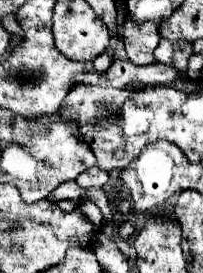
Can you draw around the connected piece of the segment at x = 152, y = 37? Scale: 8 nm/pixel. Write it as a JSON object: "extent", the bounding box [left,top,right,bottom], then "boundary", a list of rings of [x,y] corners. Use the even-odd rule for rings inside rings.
{"extent":[124,21,160,65],"boundary":[[[126,21],[124,25],[124,45],[126,45],[126,53],[128,59],[132,63],[140,63],[140,65],[150,65],[154,63],[154,49],[158,47],[160,41],[160,33],[158,33],[158,25],[148,21],[142,25],[136,25],[132,21]]]}

